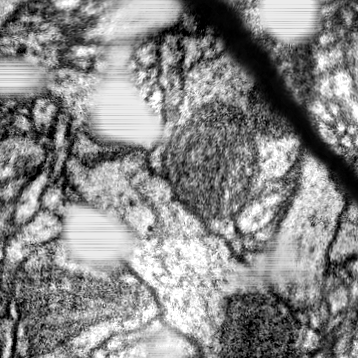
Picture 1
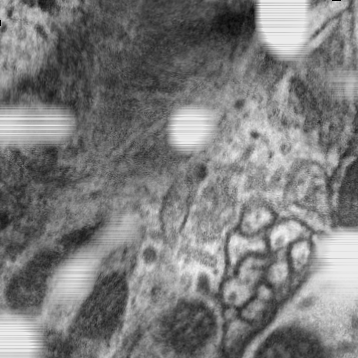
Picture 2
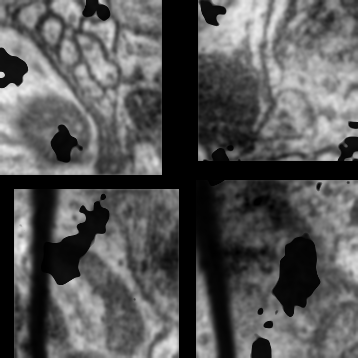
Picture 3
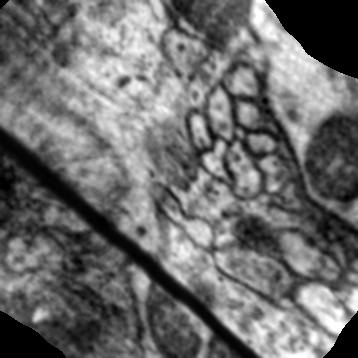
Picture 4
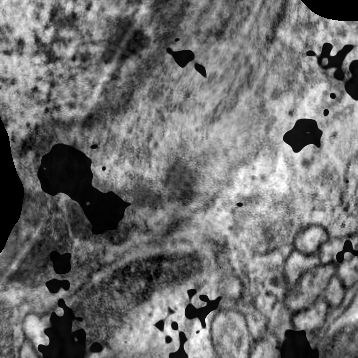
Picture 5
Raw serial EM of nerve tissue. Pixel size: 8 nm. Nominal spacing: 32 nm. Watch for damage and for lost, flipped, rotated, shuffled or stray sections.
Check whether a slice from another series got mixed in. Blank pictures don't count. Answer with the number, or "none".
1

